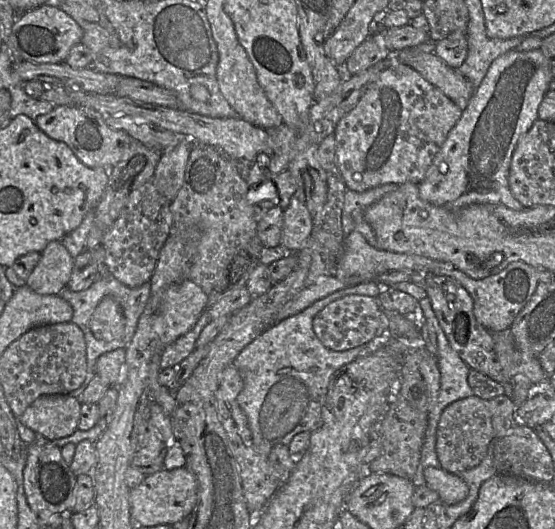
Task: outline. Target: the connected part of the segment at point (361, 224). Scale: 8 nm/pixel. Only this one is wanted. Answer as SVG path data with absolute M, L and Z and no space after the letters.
M385 184L362 192L346 189L341 216L345 237L352 231L357 231L363 235L371 246L379 248L375 233L365 220L364 213L370 205L397 187L397 184Z

